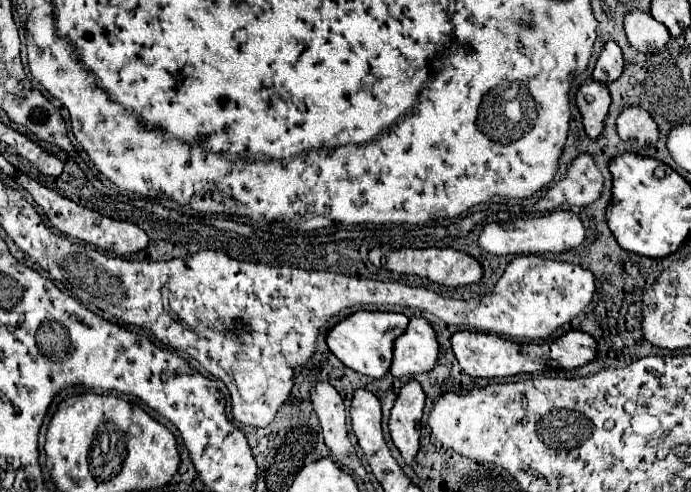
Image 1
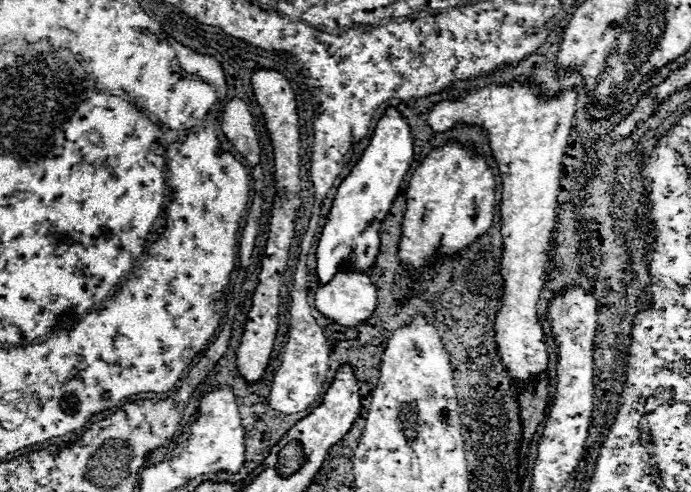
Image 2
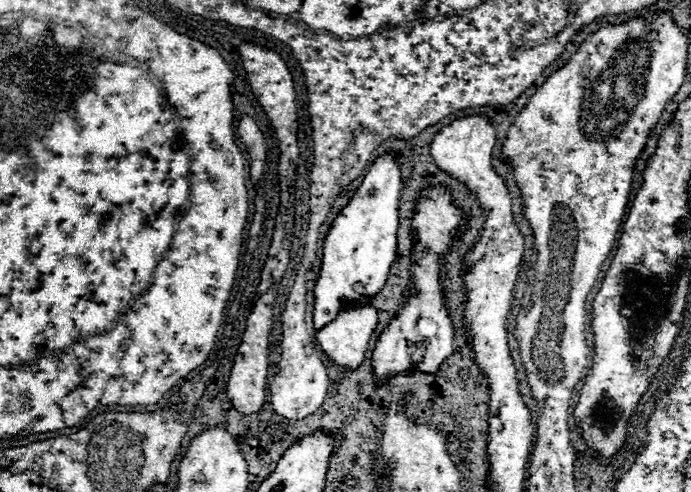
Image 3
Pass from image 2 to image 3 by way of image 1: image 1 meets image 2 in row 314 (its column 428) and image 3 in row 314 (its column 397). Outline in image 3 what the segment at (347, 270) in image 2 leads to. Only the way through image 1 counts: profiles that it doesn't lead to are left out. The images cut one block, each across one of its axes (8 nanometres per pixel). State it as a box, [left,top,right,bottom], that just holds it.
[316,306,378,370]

